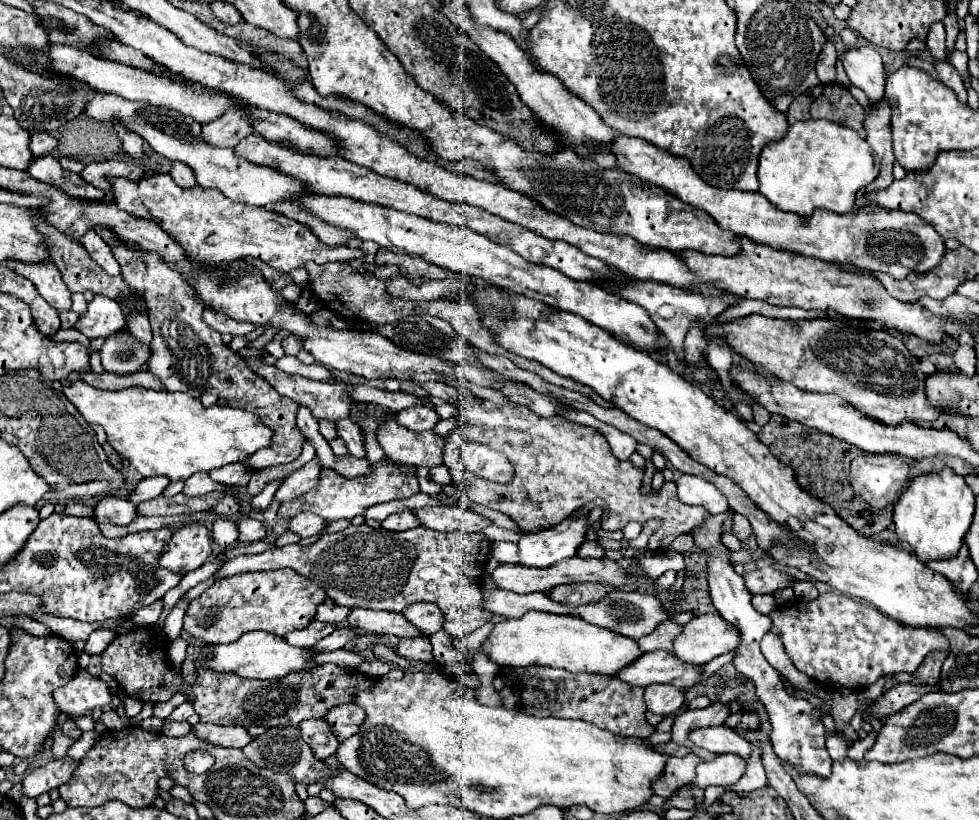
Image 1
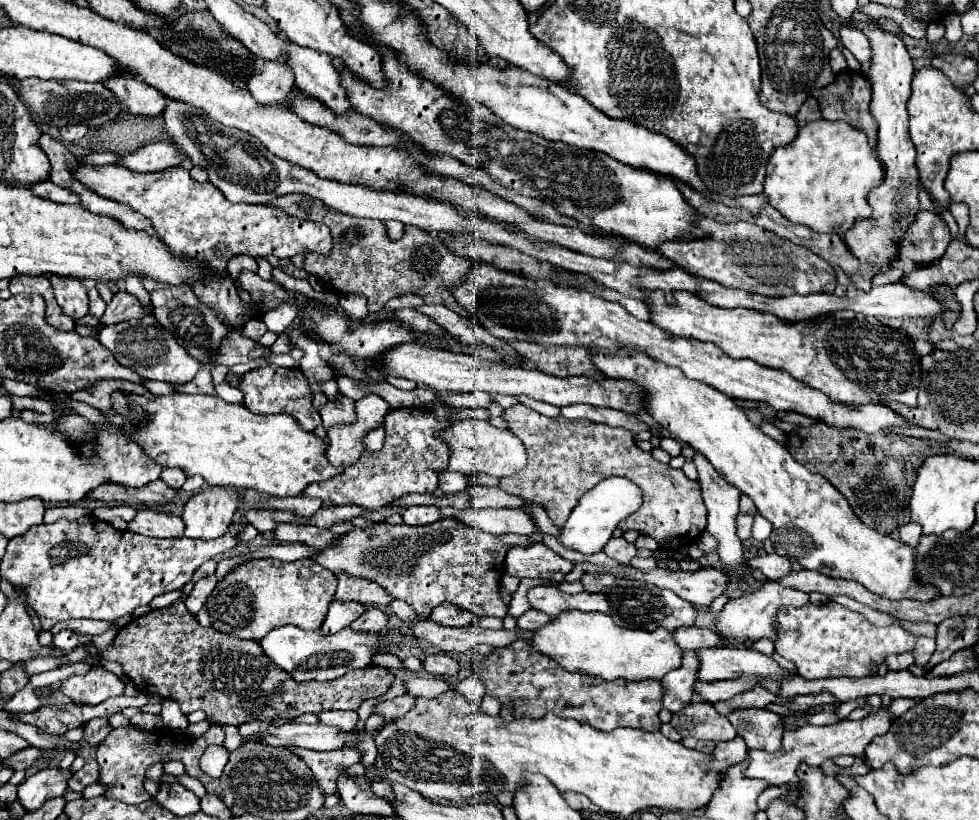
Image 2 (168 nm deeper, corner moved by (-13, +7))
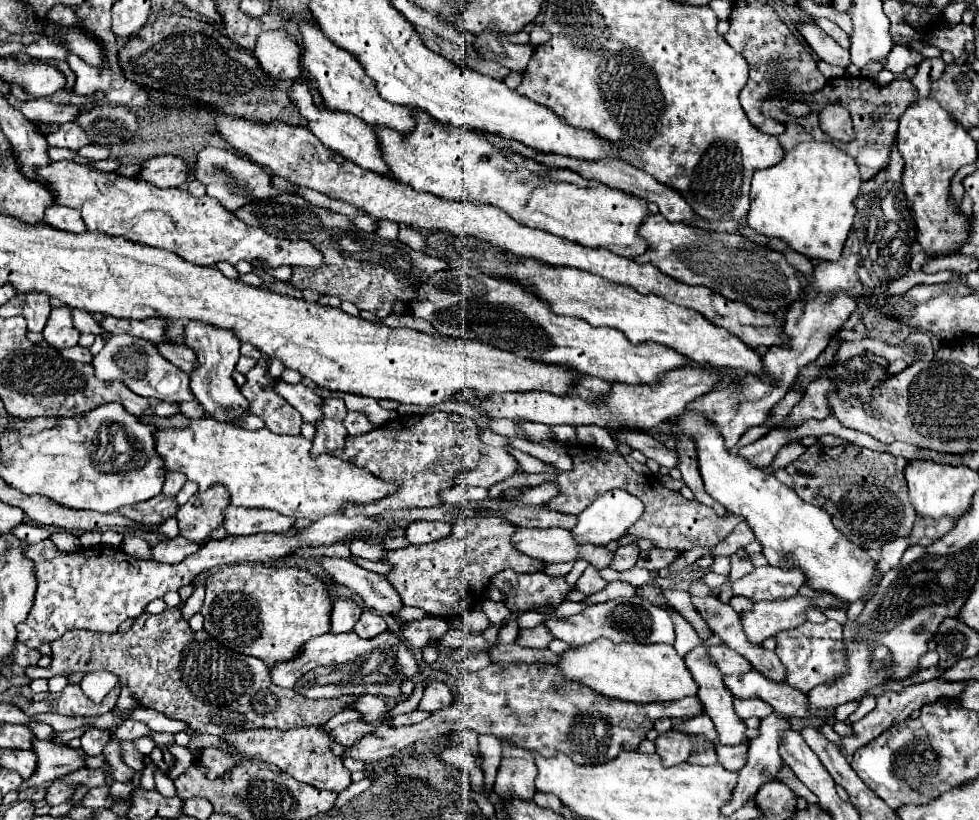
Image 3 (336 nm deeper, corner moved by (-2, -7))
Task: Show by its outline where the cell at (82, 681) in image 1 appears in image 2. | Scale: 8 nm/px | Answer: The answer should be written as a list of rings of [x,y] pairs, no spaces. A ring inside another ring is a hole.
[[[91,667],[85,675],[71,675],[59,687],[71,701],[83,701],[87,705],[97,705],[109,697],[123,695],[123,689],[125,683],[103,667]]]

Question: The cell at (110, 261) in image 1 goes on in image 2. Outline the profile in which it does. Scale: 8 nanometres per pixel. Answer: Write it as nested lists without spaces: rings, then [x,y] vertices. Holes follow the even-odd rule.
[[[127,277],[127,279],[123,279],[123,285],[125,285],[125,291],[127,293],[131,293],[131,295],[135,295],[143,305],[145,305],[145,309],[151,313],[153,311],[153,305],[151,305],[151,299],[149,299],[149,293],[145,291],[145,287],[141,285],[141,281],[137,279],[137,277]]]

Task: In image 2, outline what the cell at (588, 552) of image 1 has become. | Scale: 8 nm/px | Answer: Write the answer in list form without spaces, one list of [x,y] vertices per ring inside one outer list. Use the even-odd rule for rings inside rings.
[[[619,537],[619,539],[611,539],[607,545],[605,545],[605,549],[603,549],[611,559],[617,559],[619,563],[629,563],[635,555],[637,555],[637,547],[633,545],[633,543],[629,543],[629,541],[625,541],[623,537]]]

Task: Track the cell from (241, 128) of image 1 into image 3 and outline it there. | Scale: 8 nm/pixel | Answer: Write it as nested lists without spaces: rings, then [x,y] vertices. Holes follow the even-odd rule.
[[[284,29],[266,31],[258,37],[254,57],[262,71],[272,79],[292,79],[300,75],[298,67],[298,43]]]

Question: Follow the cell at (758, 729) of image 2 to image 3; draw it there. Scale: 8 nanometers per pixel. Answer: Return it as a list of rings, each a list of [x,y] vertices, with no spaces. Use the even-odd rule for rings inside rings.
[[[696,647],[692,649],[684,661],[686,661],[686,667],[688,671],[692,673],[694,681],[698,683],[698,697],[702,697],[702,703],[706,707],[706,713],[710,715],[710,719],[714,721],[716,725],[716,731],[718,731],[718,743],[720,745],[744,745],[748,743],[748,737],[746,737],[746,723],[736,715],[734,707],[732,707],[732,701],[734,701],[734,695],[726,689],[726,685],[722,683],[722,673],[716,669],[716,667],[710,667],[710,663],[706,663],[706,659],[702,659],[702,651],[706,651],[706,647]]]

